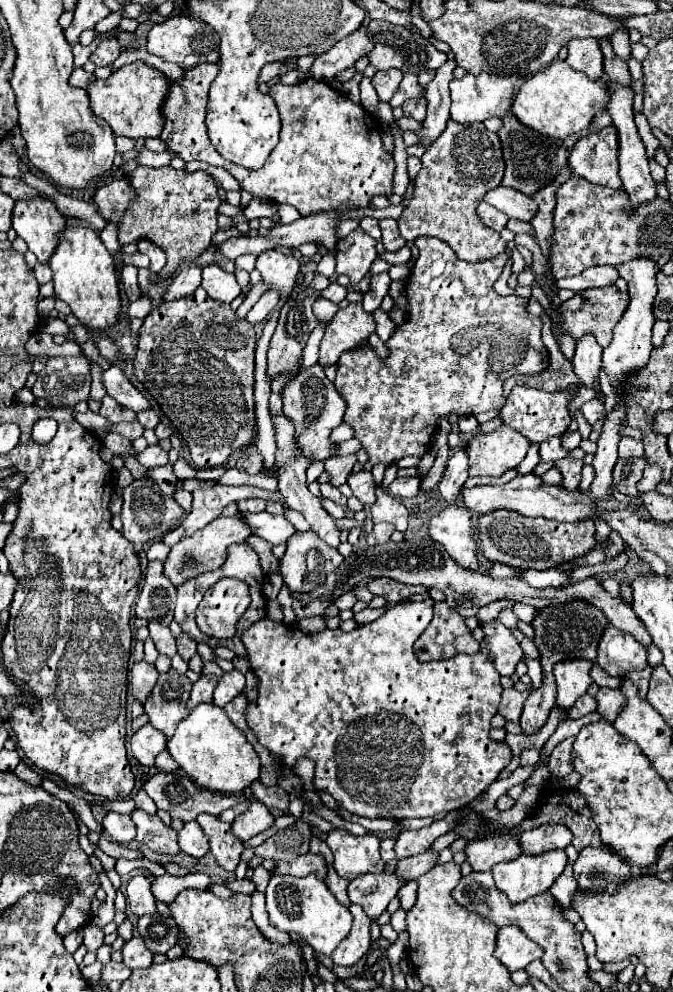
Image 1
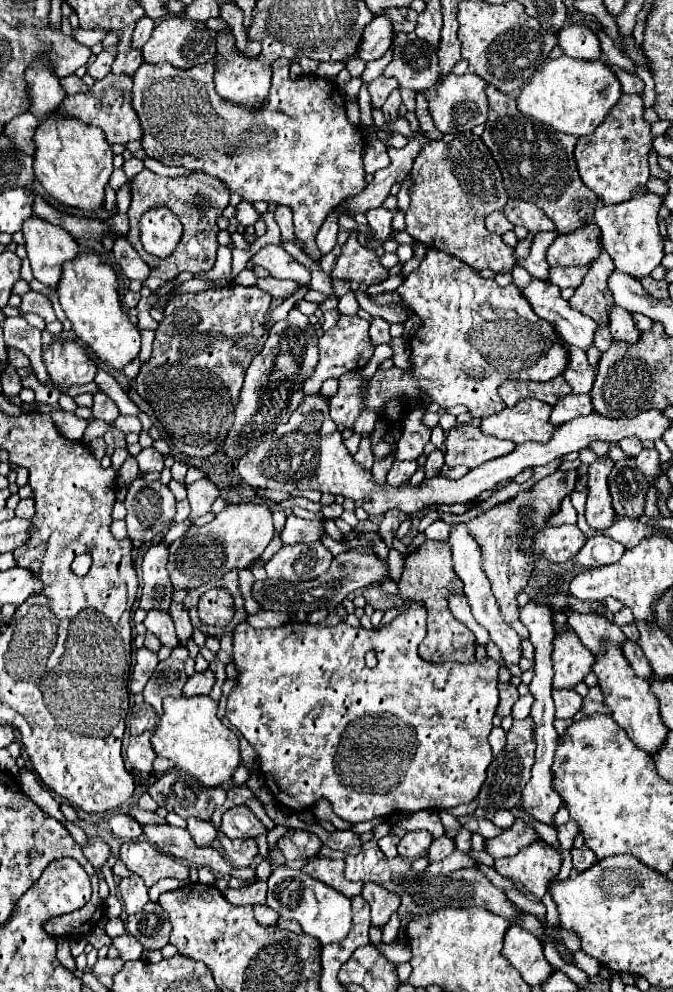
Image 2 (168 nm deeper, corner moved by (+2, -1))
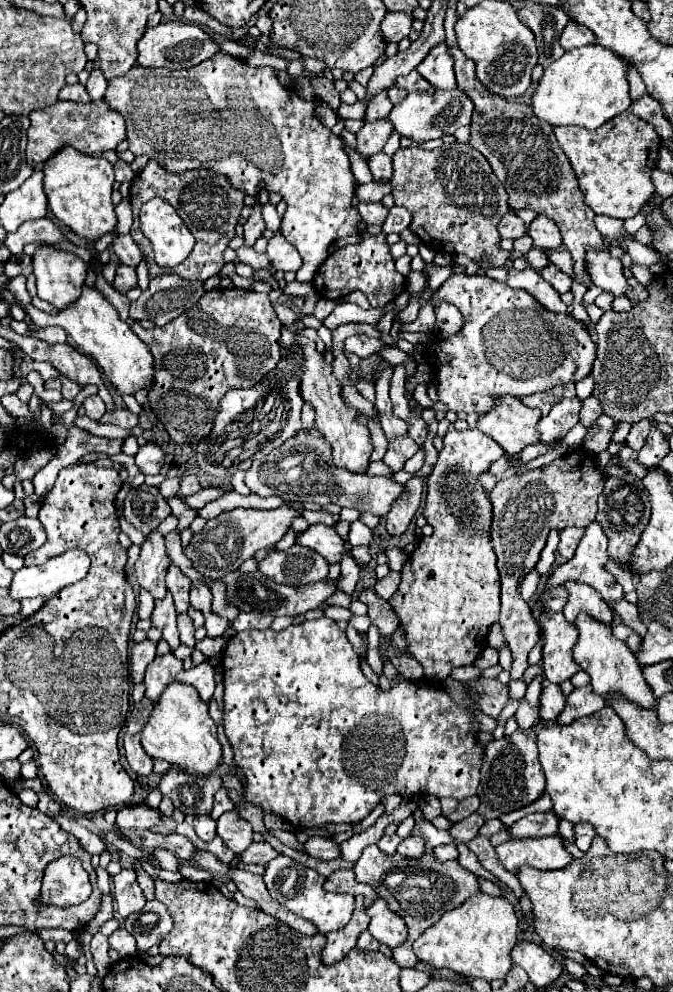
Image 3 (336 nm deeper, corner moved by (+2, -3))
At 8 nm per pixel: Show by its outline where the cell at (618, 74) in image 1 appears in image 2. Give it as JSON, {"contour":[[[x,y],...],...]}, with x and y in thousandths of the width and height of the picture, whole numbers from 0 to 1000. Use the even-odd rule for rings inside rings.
{"contour":[[[911,68],[911,70],[914,70],[914,74],[917,74],[917,78],[920,78],[923,86],[926,86],[926,94],[935,94],[935,96],[941,96],[941,94],[952,96],[955,94],[958,86],[955,86],[955,82],[947,76],[935,76],[935,74],[929,74],[920,68]]]}

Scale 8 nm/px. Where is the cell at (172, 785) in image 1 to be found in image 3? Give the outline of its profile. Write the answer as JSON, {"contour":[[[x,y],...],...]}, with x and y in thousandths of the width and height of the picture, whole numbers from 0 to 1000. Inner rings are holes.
{"contour":[[[251,775],[236,789],[239,801],[251,803],[260,816],[272,820],[287,820],[287,822],[314,820],[314,814],[319,807],[316,801],[328,793],[331,791],[325,781],[299,783],[299,781],[284,781],[263,775]]]}

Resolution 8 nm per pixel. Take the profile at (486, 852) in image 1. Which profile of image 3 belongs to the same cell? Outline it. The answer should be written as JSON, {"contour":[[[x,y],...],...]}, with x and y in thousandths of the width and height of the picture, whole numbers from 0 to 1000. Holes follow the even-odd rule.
{"contour":[[[795,820],[780,822],[768,830],[756,834],[756,846],[789,846],[789,844],[816,844],[831,836],[828,822],[819,820]]]}

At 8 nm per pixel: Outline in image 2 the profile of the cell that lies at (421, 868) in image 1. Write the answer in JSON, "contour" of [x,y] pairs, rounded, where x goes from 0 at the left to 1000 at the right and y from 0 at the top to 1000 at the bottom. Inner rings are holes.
{"contour":[[[658,842],[658,844],[652,844],[652,846],[646,846],[646,848],[640,850],[640,854],[637,854],[637,858],[634,858],[634,864],[637,864],[640,870],[643,870],[643,868],[661,866],[661,864],[670,862],[673,858],[676,858],[676,848],[673,848],[670,844]]]}

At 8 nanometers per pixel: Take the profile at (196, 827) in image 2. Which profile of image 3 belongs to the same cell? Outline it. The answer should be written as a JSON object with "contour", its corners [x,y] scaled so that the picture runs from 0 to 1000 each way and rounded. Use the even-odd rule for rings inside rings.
{"contour":[[[278,822],[275,828],[302,848],[314,848],[319,844],[319,828],[311,822]]]}

